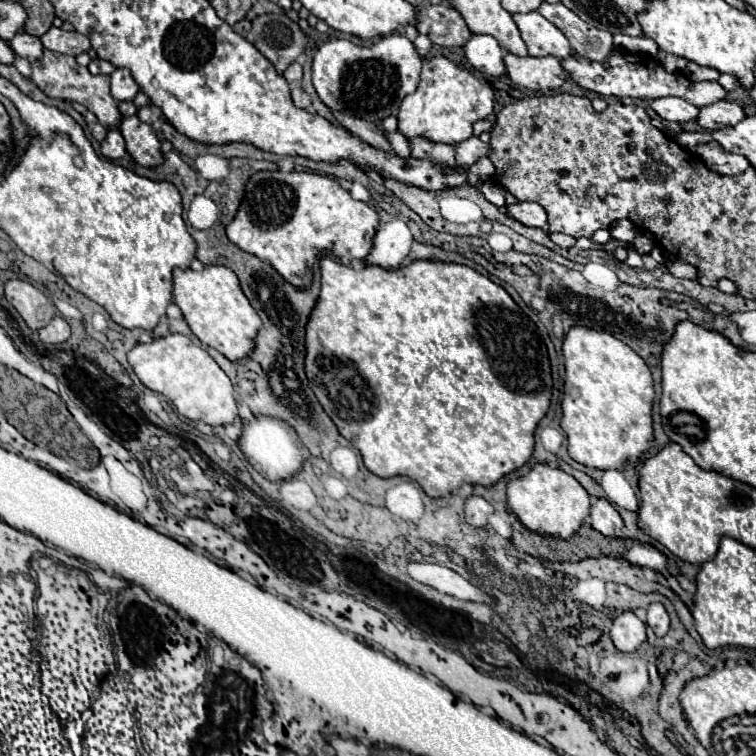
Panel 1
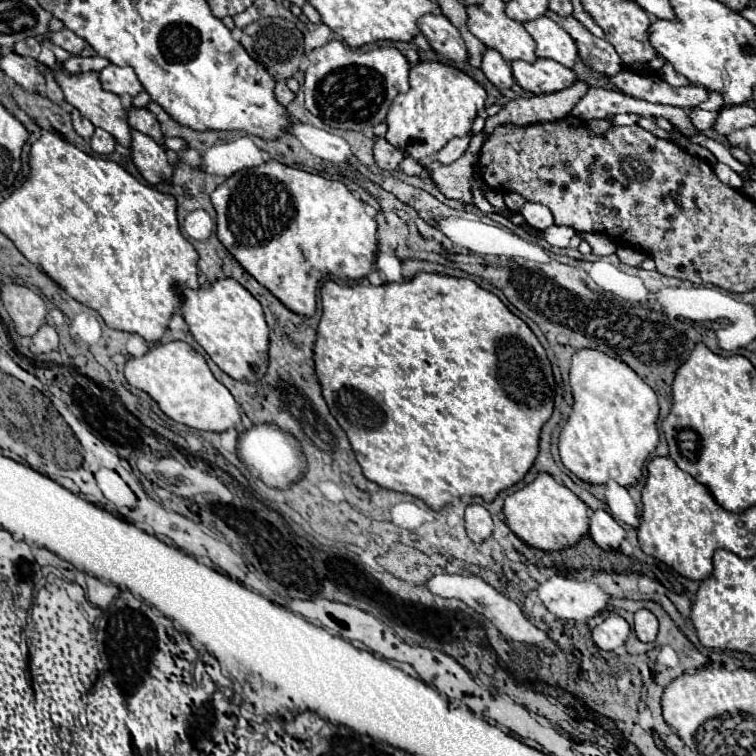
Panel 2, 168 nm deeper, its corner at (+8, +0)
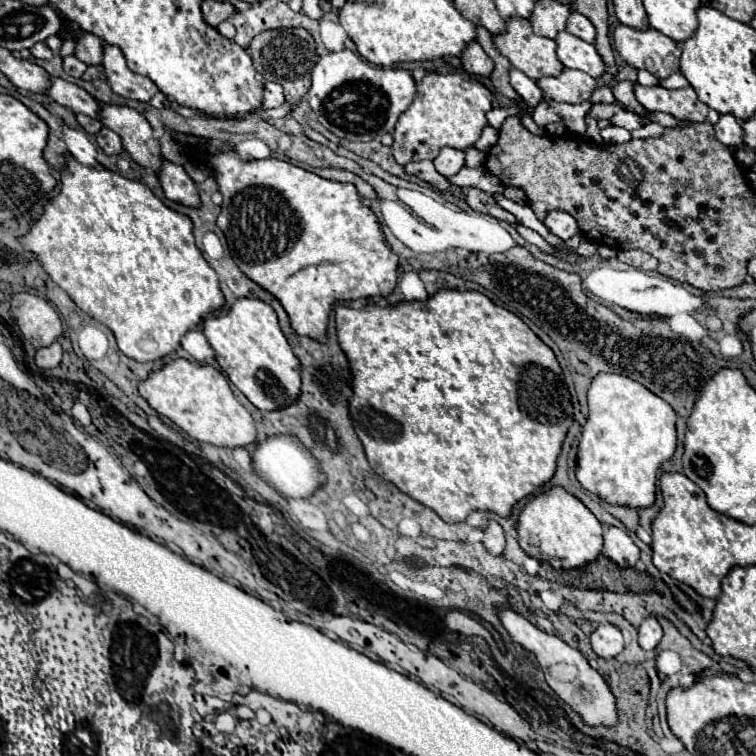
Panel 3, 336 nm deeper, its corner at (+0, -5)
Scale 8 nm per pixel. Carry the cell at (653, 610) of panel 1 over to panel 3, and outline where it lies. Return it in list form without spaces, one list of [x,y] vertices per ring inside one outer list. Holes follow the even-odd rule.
[[[647,618],[639,626],[639,646],[643,650],[655,650],[655,646],[661,640],[661,636],[663,636],[663,630],[661,630],[657,618]]]

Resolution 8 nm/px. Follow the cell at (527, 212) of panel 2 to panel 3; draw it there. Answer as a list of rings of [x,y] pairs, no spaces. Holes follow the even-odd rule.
[[[549,212],[547,218],[545,218],[545,226],[547,226],[555,236],[559,236],[559,238],[563,238],[563,240],[565,240],[565,238],[571,238],[571,236],[575,236],[575,234],[581,232],[577,220],[575,220],[571,214],[567,214],[567,212]]]

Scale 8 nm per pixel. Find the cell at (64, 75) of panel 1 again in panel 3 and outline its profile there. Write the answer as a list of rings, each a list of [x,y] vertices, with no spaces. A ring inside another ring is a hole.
[[[103,106],[101,110],[101,122],[119,134],[123,148],[131,154],[131,158],[141,164],[143,168],[153,170],[155,174],[161,168],[161,148],[159,140],[153,136],[153,128],[145,120],[143,114],[139,114],[133,108],[127,106]]]

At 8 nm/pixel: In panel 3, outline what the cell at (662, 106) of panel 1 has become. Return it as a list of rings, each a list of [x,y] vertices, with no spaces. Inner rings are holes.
[[[729,114],[721,116],[719,122],[715,124],[715,136],[721,144],[735,148],[735,150],[741,150],[745,144],[743,142],[743,126]]]

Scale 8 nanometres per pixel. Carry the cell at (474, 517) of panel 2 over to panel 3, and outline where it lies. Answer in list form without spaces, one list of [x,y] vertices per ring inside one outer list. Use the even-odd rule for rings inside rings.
[[[489,520],[487,528],[483,530],[483,546],[487,548],[489,554],[493,556],[501,556],[503,550],[505,550],[505,534],[503,534],[503,528],[495,522],[495,520]]]

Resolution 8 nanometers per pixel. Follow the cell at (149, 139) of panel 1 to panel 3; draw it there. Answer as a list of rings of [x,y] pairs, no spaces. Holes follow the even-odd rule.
[[[163,160],[163,166],[159,170],[159,180],[161,180],[161,186],[163,186],[167,200],[179,202],[189,208],[201,206],[197,186],[181,166],[175,166],[169,160]]]

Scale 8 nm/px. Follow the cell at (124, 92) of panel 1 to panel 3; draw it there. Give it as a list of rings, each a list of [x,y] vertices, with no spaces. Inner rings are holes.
[[[103,42],[103,68],[111,90],[123,98],[149,102],[153,94],[159,92],[159,88],[151,78],[135,74],[127,68],[125,56],[117,46],[105,42]]]

